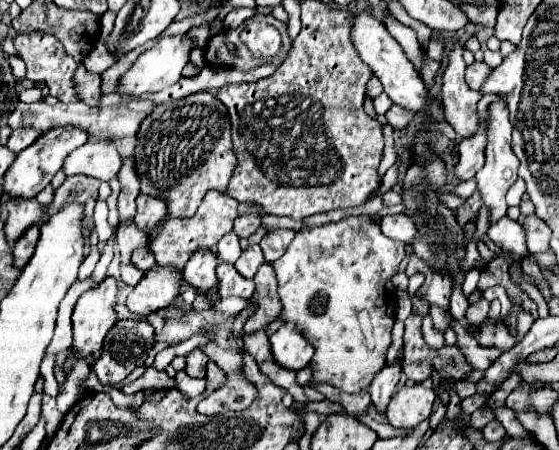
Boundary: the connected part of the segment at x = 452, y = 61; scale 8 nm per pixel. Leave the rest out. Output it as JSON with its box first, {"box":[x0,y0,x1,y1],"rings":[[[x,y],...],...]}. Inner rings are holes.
{"box":[442,42,480,138],"rings":[[[454,42],[454,46],[446,52],[448,64],[442,72],[442,102],[450,126],[460,138],[466,138],[474,134],[478,126],[476,102],[480,100],[480,94],[470,90],[464,80],[466,62],[462,60],[462,50],[464,46]]]}

